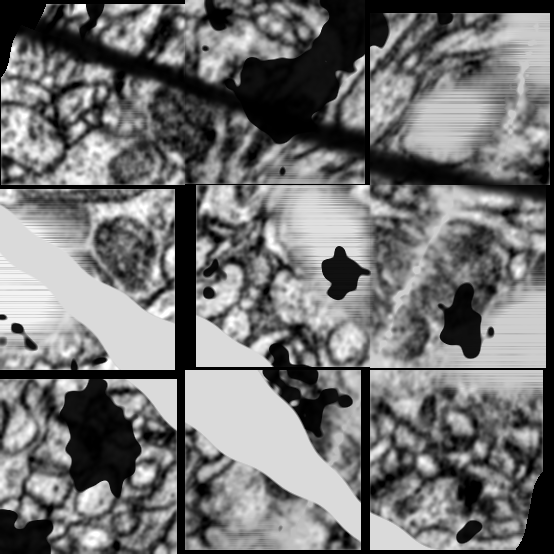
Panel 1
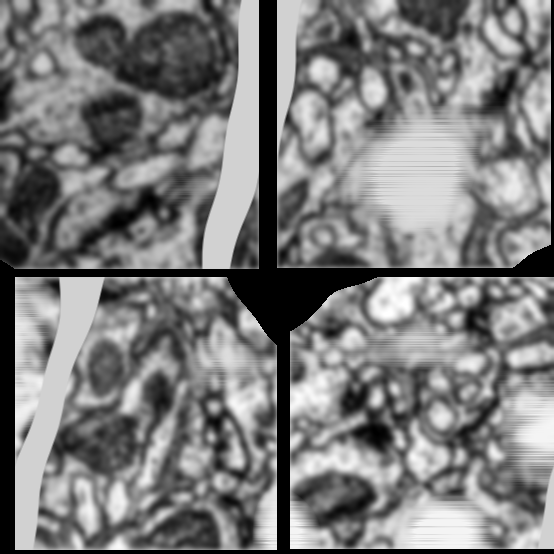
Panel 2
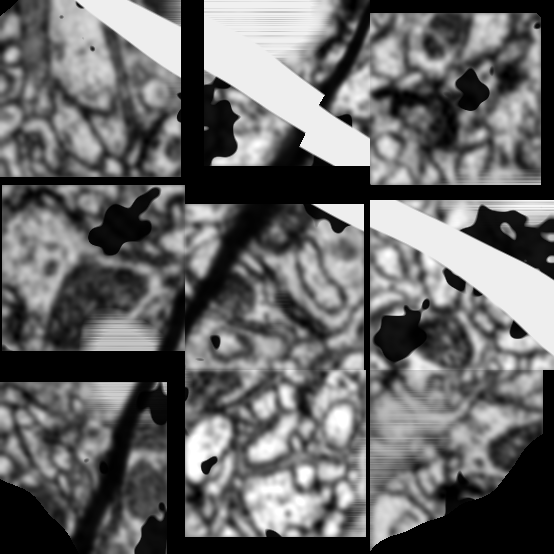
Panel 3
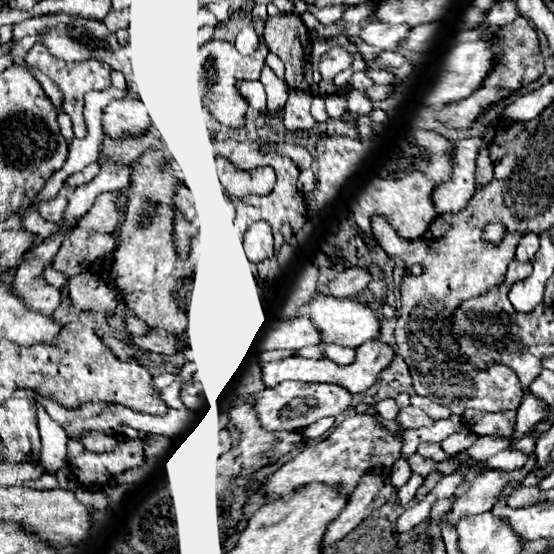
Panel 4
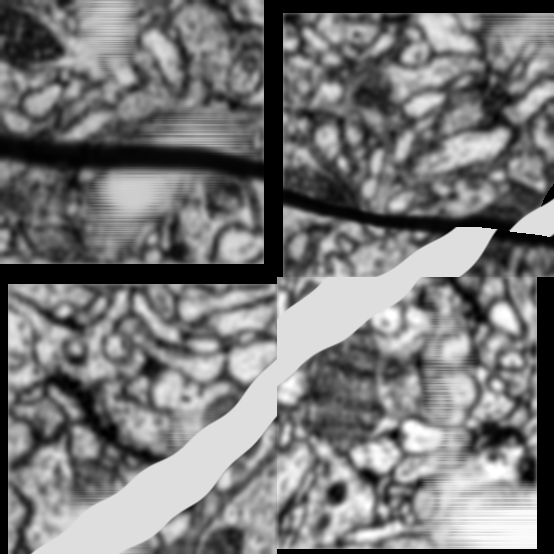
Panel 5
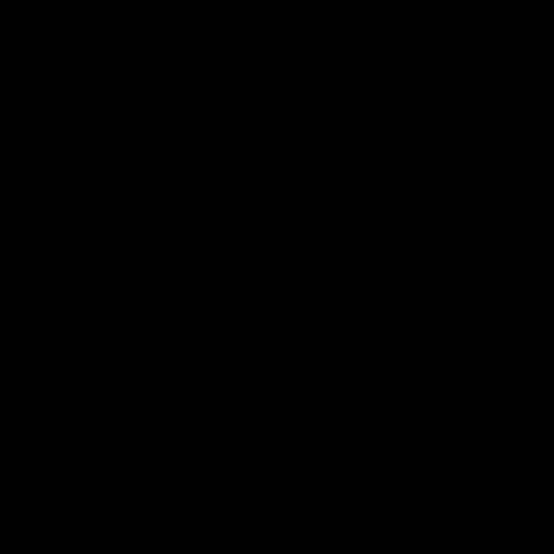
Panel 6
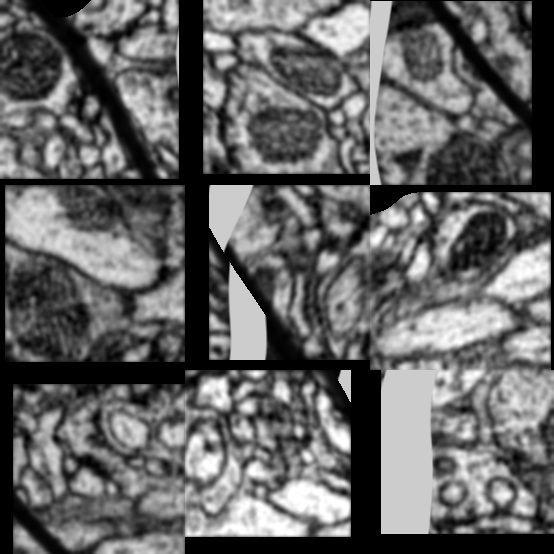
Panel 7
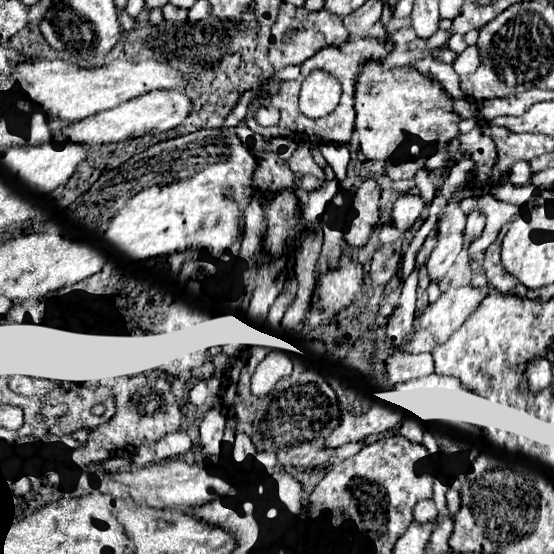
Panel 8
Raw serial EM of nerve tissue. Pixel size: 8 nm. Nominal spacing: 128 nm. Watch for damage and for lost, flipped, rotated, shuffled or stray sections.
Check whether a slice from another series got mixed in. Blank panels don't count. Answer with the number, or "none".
none

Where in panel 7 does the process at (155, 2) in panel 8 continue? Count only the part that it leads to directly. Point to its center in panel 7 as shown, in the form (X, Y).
(521, 400)

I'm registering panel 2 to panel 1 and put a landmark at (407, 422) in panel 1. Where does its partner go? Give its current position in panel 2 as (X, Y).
(20, 14)

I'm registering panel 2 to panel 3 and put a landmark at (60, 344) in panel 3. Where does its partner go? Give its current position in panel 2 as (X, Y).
(211, 516)

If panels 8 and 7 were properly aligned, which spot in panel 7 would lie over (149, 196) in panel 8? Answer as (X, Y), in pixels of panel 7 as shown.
(31, 197)

